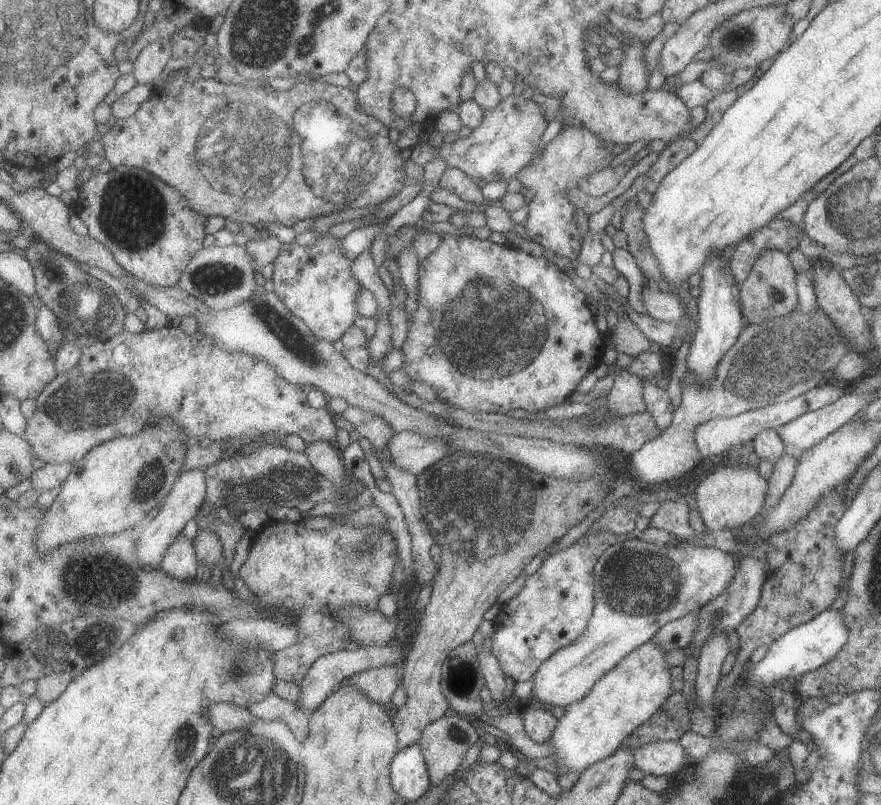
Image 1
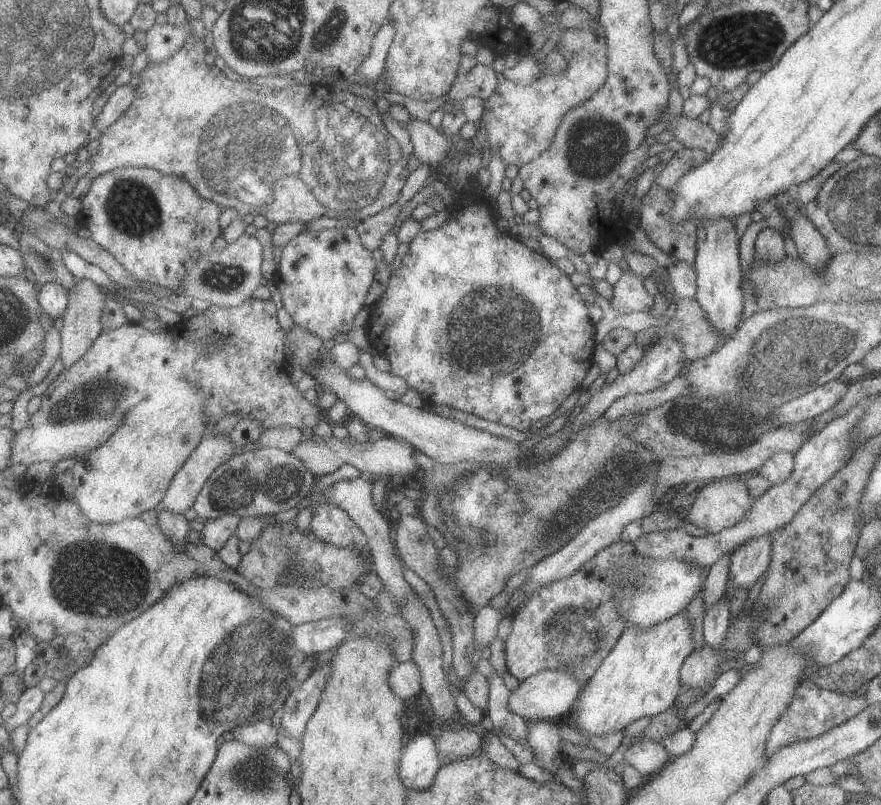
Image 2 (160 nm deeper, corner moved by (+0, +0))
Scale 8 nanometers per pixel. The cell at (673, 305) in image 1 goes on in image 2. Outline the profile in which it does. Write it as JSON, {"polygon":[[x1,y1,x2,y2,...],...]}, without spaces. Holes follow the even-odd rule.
{"polygon":[[621,271,619,280,612,287,613,294,609,304,619,314,648,313,653,306,654,296,646,292,640,276]]}

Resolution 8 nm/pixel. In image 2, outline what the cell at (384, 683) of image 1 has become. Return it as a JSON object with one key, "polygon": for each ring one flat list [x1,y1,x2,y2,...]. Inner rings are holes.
{"polygon":[[411,661,396,663,387,674,387,684,389,690,404,702,421,693,419,670]]}

